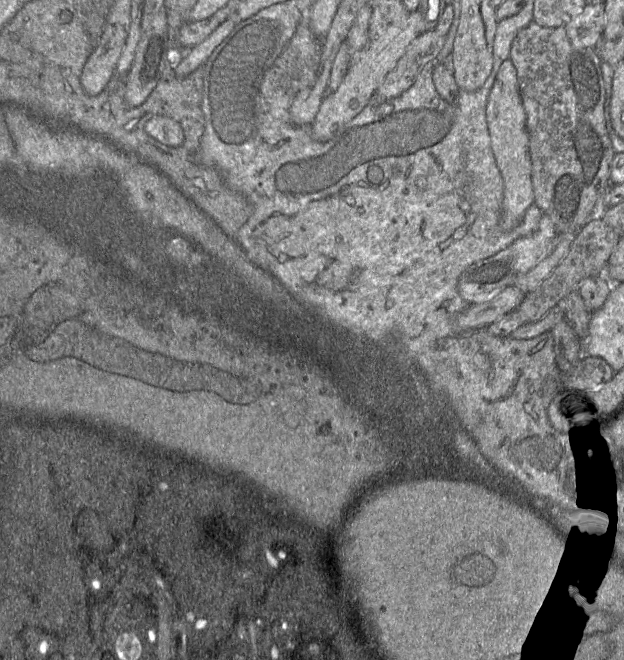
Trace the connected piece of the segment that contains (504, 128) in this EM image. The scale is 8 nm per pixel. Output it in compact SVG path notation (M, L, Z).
M509 58L501 64L489 93L486 120L491 148L504 183L501 226L511 230L521 222L526 210L534 203L534 191L527 116L519 91L517 72Z

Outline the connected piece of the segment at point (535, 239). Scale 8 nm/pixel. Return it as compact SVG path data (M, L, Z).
M542 215L538 229L531 235L515 240L495 255L470 265L458 280L458 292L469 304L483 303L505 287L513 286L515 280L534 268L551 252L558 233L549 215Z

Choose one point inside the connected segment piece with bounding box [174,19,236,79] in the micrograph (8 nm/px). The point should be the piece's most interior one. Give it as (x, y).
(194, 58)

